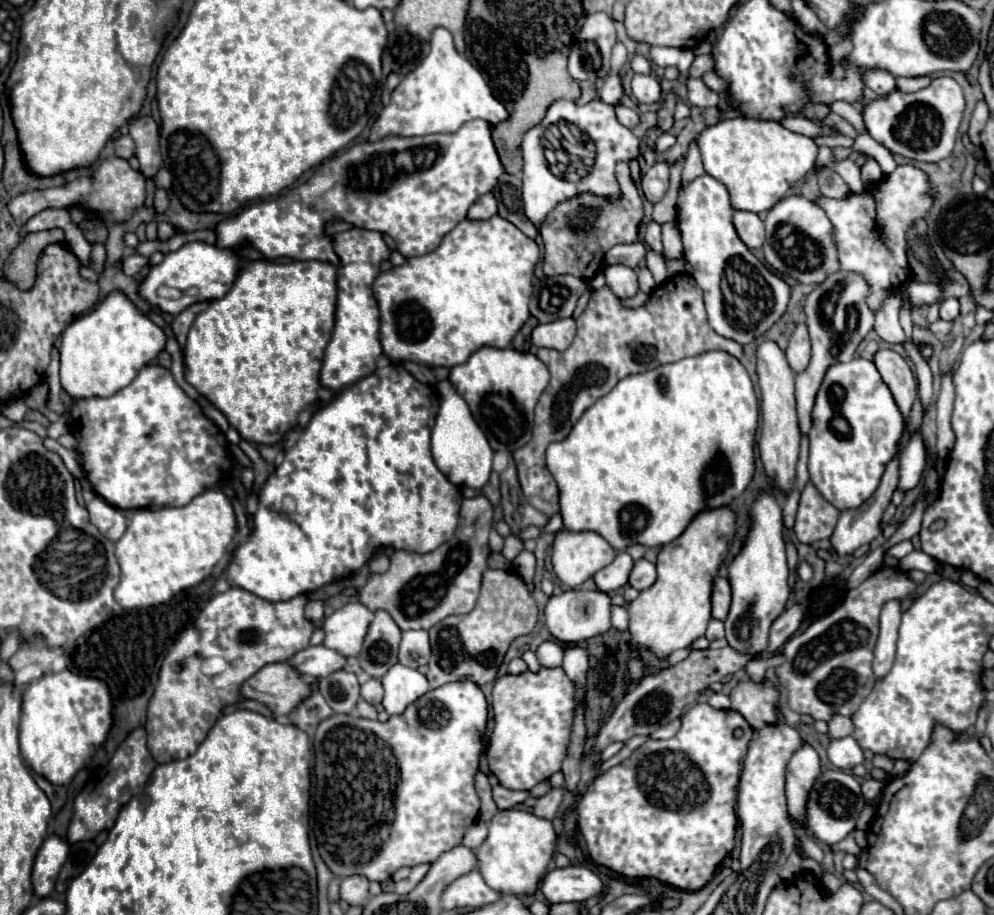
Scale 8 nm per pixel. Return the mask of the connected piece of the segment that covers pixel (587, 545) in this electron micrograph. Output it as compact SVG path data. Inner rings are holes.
M559 531L553 541L553 567L561 583L579 587L615 559L617 551L593 531Z

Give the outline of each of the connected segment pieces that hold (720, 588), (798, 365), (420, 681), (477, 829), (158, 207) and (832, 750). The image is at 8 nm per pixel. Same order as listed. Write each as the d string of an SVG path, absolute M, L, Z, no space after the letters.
M715 577L715 581L713 581L713 597L711 597L713 619L725 621L727 615L729 615L729 603L731 603L729 581L725 577Z
M799 323L797 325L795 333L789 339L789 345L787 345L785 355L787 355L789 367L795 373L805 371L805 367L809 365L809 359L811 359L811 343L809 343L809 335L807 335L805 323Z
M395 663L381 679L385 697L383 697L383 707L389 715L399 715L405 711L409 703L419 699L429 691L429 683L423 673L417 669L405 667L401 663Z
M477 821L477 823L465 833L463 845L465 845L465 847L471 847L471 849L477 849L477 847L485 841L485 835L487 835L487 825L485 825L483 821Z
M158 188L155 192L153 207L157 213L163 213L169 208L168 192Z
M853 737L831 739L827 755L829 755L829 761L843 771L853 771L853 767L863 763L863 749L857 745Z

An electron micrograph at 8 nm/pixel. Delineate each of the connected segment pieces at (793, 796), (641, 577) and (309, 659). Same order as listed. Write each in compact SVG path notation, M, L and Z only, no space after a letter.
M803 745L791 757L787 765L787 785L785 785L789 815L803 829L807 829L805 827L805 799L809 799L809 791L813 789L817 775L821 775L819 755L811 745Z
M639 559L633 565L633 571L629 575L629 585L635 587L637 591L643 591L647 587L651 587L655 583L657 575L655 575L655 565L649 563L647 559Z
M309 645L291 657L291 665L301 675L311 675L315 679L327 677L343 669L345 663L347 659L343 655L337 655L337 651L329 651L325 645L317 645L317 647Z

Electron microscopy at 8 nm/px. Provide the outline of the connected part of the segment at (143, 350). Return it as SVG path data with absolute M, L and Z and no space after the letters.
M119 291L89 313L77 317L61 335L61 387L71 399L109 397L127 387L135 375L165 349L165 333Z

